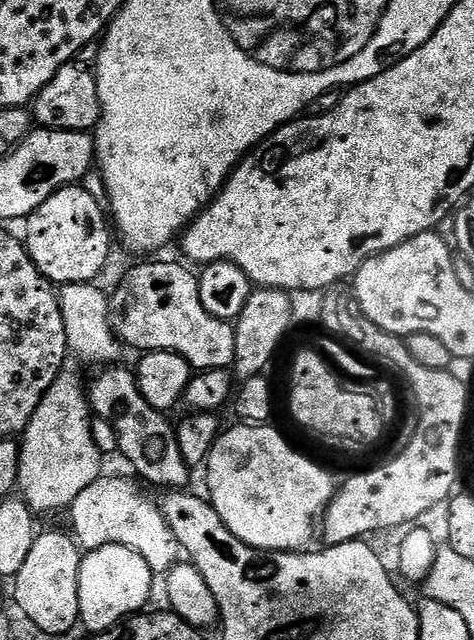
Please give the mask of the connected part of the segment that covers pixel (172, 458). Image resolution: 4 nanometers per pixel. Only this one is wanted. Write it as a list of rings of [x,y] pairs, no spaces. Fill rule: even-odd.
[[[104,366],[100,370],[103,372],[92,381],[91,387],[89,383],[86,388],[87,401],[94,418],[104,419],[113,425],[119,442],[118,454],[124,455],[135,466],[136,476],[143,475],[144,484],[152,483],[155,487],[163,487],[162,489],[186,488],[189,468],[177,445],[176,428],[173,423],[171,427],[167,420],[170,418],[164,412],[153,409],[153,405],[141,397],[141,389],[134,374],[119,366]]]

